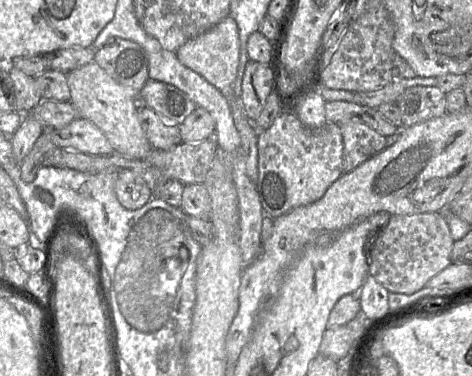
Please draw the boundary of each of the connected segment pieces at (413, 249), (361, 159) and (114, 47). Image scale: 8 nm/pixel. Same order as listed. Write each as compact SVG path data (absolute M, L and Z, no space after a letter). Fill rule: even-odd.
M444 210L412 215L391 215L371 246L369 275L389 292L413 294L451 264L454 240Z
M345 122L339 125L344 143L344 173L351 172L388 146L385 136L362 122Z
M115 39L96 49L94 62L116 82L138 92L149 80L148 56L131 40Z

